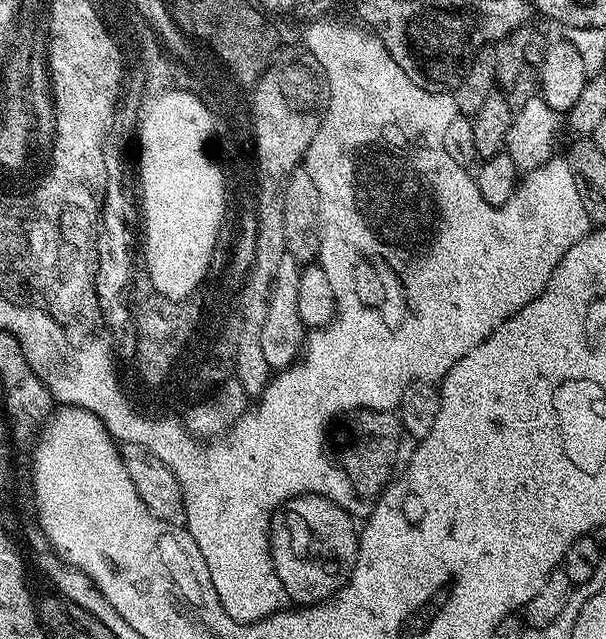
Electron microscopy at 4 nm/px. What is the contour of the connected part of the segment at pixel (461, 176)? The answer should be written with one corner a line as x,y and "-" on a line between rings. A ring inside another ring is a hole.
328,21
309,22
304,27
305,31
302,32
305,45
308,46
312,56
322,65
328,82
328,109
324,112
324,118
320,120
320,131
314,137
314,141
310,141
310,149
304,154
302,167
303,170
310,173
310,181
314,181
314,189
318,189
318,205
320,206
320,221
322,224
318,265
326,273
327,279
330,280
330,289
334,289
336,315
329,321
328,326
324,327
322,349
320,347
314,349
312,351
314,355
310,355
306,365
300,369
300,379
292,379
292,419
290,417
250,419
248,437
228,437
234,422
234,414
232,415
232,383
234,387
236,378
233,354
236,342
244,333
247,339
256,340
261,344
261,350
265,350
265,324
268,324
269,311
272,311
272,300
275,294
272,285
266,285
266,283
270,283
268,279
262,279
260,275
254,273
256,267
260,267
260,263
255,259
257,250
253,251
254,259
248,261
248,267
246,267
244,277
246,277
248,287
244,287
242,299
240,301
230,299
228,303
222,303
208,317
214,323
204,323
204,337
200,337
200,341
194,337
196,343
188,343
188,349
192,349
194,355
200,353
200,355
196,355
198,357
198,371
196,371
198,377
194,379
194,383
192,383
192,379
184,381
184,375
170,375
170,371
166,371
166,375
160,381
152,383
144,377
144,371
142,371
140,363
108,362
108,371
112,371
112,383
116,383
116,391
120,391
120,399
124,399
124,407
128,407
128,415
118,413
114,409
116,405
106,405
106,399
90,399
90,391
86,391
89,381
85,380
86,357
84,355
77,357
70,349
36,349
36,333
20,333
20,337
16,339
30,365
30,369
44,382
55,402
62,405
71,405
77,409
84,408
95,413
100,418
100,422
106,425
113,439
138,442
147,451
154,453
154,457
158,457
160,461
172,464
172,470
176,471
178,485
182,489
182,497
184,498
183,522
187,526
190,537
194,537
198,549
202,549
202,558
206,560
206,569
210,569
210,581
214,581
214,593
218,593
218,597
222,601
222,609
226,609
228,616
239,623
257,623
259,619
265,619
276,614
277,611
285,610
286,596
282,589
282,581
278,581
278,573
272,564
272,554
268,551
268,530
272,524
272,515
284,502
295,498
296,495
321,495
330,501
334,501
341,509
349,513
356,513
360,503
362,503
361,496
357,495
356,490
352,488
352,482
348,480
343,469
333,460
331,463
324,456
324,438
328,435
327,427
331,425
332,418
335,415
345,414
344,416
347,416
349,413
359,413
361,411
395,412
400,406
406,389
413,383
419,381
432,385
443,380
444,375
450,373
452,366
458,361
462,361
462,357
466,357
466,353
470,353
470,349
478,349
478,345
482,345
482,341
486,341
486,337
490,337
490,333
494,333
494,329
498,329
498,325
502,325
502,321
506,321
511,315
521,311
526,304
538,297
538,293
542,293
542,289
546,289
554,269
558,269
558,261
562,261
562,257
566,257
566,253
570,253
572,246
579,239
589,234
590,231
588,214
582,205
582,197
576,188
576,175
570,169
567,158
564,157
560,157
560,159
559,157
553,157
548,160
548,164
544,167
527,172
517,182
516,192
510,197
510,201
506,201
506,205
495,207
486,201
482,201
482,193
478,193
478,185
473,172
467,167
458,165
458,161
454,161
454,157
450,157
450,153
446,153
444,134
447,127
450,126
450,121
454,121
458,114
455,94
446,91
418,89
418,85
414,85
414,81
410,81
410,77
406,77
406,73
402,73
398,61
394,61
394,57
390,57
390,53
382,45
382,41
376,38
371,30
360,25
351,27
348,23
326,22
-
192,385
194,385
196,397
192,401
190,419
192,419
192,425
198,433
200,443
204,445
201,448
200,446
193,446
191,439
183,434
183,431
192,431
192,427
188,427
188,423
178,425
180,419
176,417
176,411
180,413
180,407
184,407
182,397
192,397
194,395
194,393
190,393

